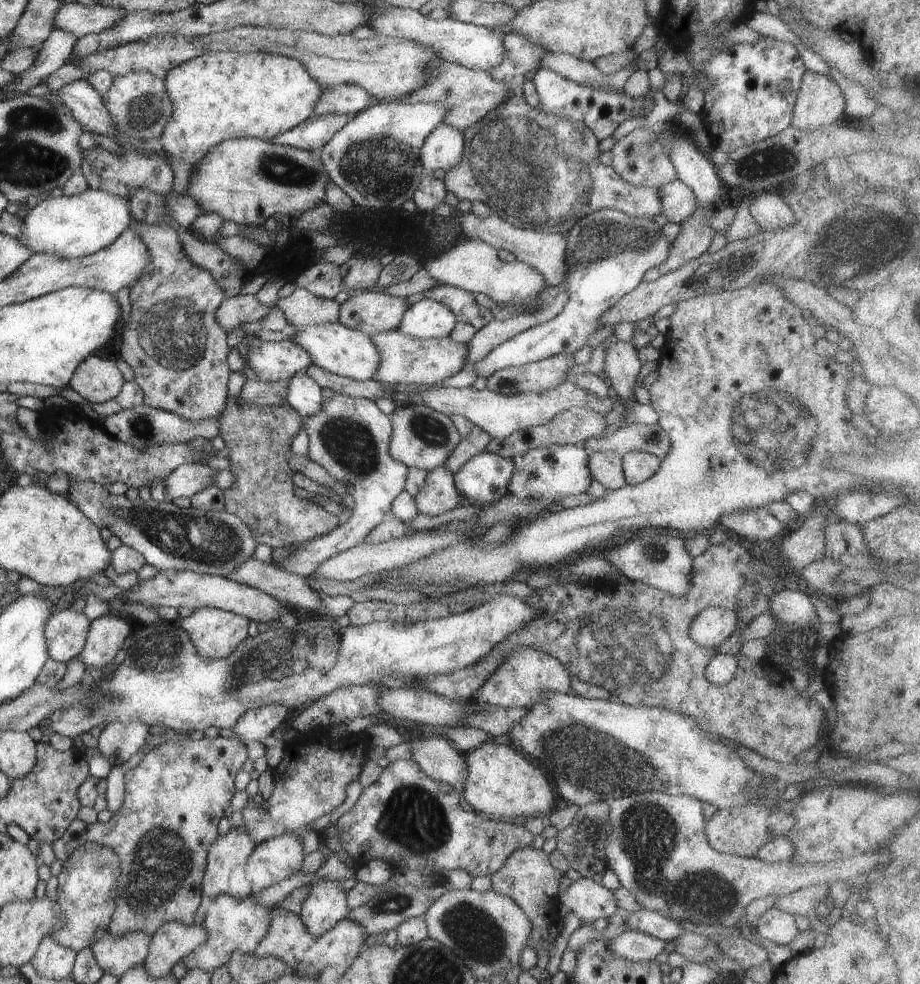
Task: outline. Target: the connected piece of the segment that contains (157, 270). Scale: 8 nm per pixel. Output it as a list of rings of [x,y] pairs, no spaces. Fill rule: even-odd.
[[[135,219],[130,227],[140,234],[140,238],[148,247],[158,250],[154,252],[154,260],[150,262],[152,270],[138,278],[138,282],[130,290],[132,316],[124,328],[124,340],[120,347],[121,359],[134,370],[134,381],[144,392],[143,404],[174,412],[186,420],[216,418],[225,410],[228,400],[227,385],[231,374],[226,340],[229,334],[218,324],[216,310],[230,296],[224,294],[222,286],[218,285],[208,270],[203,270],[180,252],[182,245],[178,234],[170,226],[152,226]],[[162,250],[166,252],[166,256],[158,258]]]

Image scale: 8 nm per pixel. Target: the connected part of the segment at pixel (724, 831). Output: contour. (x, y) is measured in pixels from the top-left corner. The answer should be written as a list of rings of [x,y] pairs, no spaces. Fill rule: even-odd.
[[[745,805],[718,809],[705,822],[705,834],[713,850],[740,857],[755,857],[758,850],[768,842],[784,837],[796,820],[786,808],[768,808],[768,806]]]

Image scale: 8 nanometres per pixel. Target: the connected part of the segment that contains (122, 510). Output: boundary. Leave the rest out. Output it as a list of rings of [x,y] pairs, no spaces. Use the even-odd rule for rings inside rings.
[[[54,472],[45,480],[45,487],[55,494],[68,496],[68,500],[84,512],[98,528],[108,529],[112,535],[121,539],[123,545],[140,552],[147,564],[155,568],[168,569],[174,571],[193,571],[216,575],[228,579],[228,574],[236,572],[246,560],[253,559],[253,553],[258,546],[258,542],[252,536],[252,530],[248,524],[244,524],[238,516],[229,514],[226,510],[218,512],[198,510],[198,508],[180,508],[173,503],[156,502],[156,500],[128,500],[125,495],[114,496],[107,491],[107,486],[101,486],[96,482],[74,482],[72,478],[64,476],[64,472]]]

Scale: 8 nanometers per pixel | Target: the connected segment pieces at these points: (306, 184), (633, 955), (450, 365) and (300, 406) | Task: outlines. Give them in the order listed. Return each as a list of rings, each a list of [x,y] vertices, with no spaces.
[[[254,138],[228,139],[216,144],[195,168],[189,177],[186,193],[196,198],[206,213],[216,212],[224,221],[231,220],[243,227],[271,224],[282,216],[291,216],[294,211],[302,214],[326,203],[326,190],[332,180],[324,168],[324,160],[316,158],[312,152]]]
[[[625,931],[610,939],[610,952],[622,960],[646,962],[656,959],[664,951],[666,941],[644,934],[644,932]]]
[[[399,329],[383,331],[373,335],[372,342],[380,352],[380,368],[376,370],[373,380],[394,384],[440,384],[446,378],[456,375],[460,370],[467,368],[468,344],[454,342],[452,338],[415,338],[404,334]]]
[[[300,371],[288,384],[288,404],[302,418],[318,414],[322,408],[322,388],[317,383],[304,371]]]

